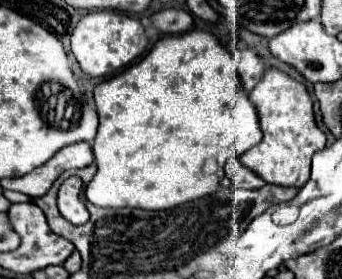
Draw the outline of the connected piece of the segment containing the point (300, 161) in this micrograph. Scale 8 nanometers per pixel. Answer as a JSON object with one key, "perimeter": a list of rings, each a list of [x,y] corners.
{"perimeter":[[[265,64],[265,72],[249,92],[249,100],[257,108],[263,140],[245,152],[241,162],[269,184],[301,188],[309,180],[311,156],[325,146],[325,134],[315,122],[313,102],[307,88],[279,68]]]}

